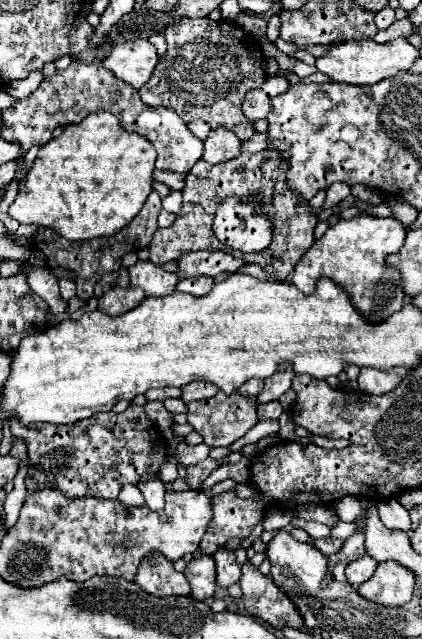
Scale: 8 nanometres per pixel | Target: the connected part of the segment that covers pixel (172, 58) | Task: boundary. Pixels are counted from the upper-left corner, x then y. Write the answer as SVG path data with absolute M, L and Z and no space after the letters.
M208 17L180 19L178 25L164 29L168 51L158 61L150 81L140 87L140 97L150 107L170 107L186 123L194 119L206 121L212 129L224 127L240 141L248 141L256 129L242 113L244 97L250 89L264 83L262 59L258 59L258 45L248 37L240 25L230 21L212 21Z

